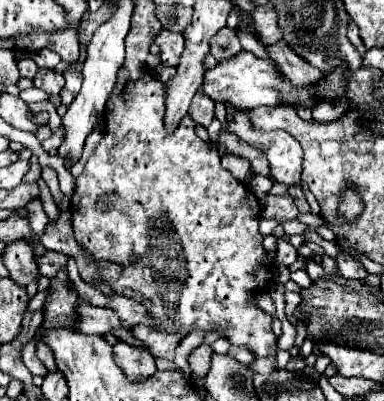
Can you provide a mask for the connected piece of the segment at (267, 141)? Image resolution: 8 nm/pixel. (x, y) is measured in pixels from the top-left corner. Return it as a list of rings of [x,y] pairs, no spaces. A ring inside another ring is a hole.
[[[237,110],[233,124],[227,128],[229,132],[237,134],[243,142],[251,144],[253,148],[261,150],[271,168],[271,178],[275,182],[283,182],[287,186],[299,184],[301,182],[301,146],[299,142],[283,132],[283,130],[273,130],[273,132],[257,132],[251,126],[247,126],[247,114]]]

